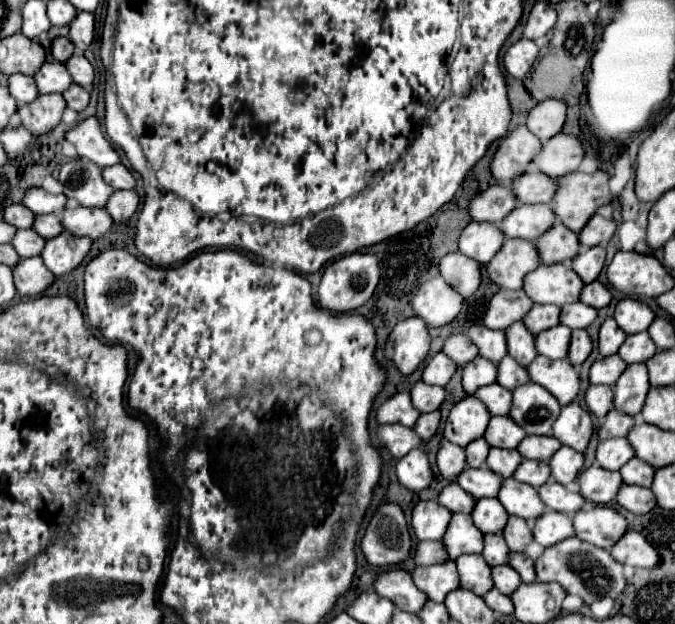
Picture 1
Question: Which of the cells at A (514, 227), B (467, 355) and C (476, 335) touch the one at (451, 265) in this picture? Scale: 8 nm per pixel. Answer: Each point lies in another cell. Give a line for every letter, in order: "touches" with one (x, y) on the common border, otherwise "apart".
A: apart
B: apart
C: apart

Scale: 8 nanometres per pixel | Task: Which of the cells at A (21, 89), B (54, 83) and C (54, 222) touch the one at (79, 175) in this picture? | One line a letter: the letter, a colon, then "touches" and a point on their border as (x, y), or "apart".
A: apart
B: apart
C: apart

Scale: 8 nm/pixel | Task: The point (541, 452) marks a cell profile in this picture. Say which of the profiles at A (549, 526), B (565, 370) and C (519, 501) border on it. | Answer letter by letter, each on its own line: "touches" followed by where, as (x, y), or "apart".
A: apart
B: apart
C: apart

